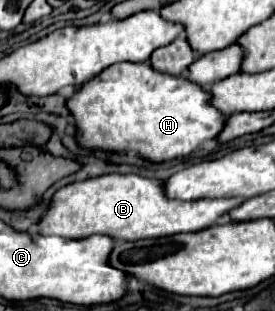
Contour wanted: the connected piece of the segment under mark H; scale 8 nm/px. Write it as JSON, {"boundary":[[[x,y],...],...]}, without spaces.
{"boundary":[[[117,63],[93,77],[67,101],[77,123],[77,139],[87,149],[139,151],[149,161],[191,155],[201,143],[219,137],[227,115],[211,105],[211,91],[183,75],[165,75],[145,63]]]}

